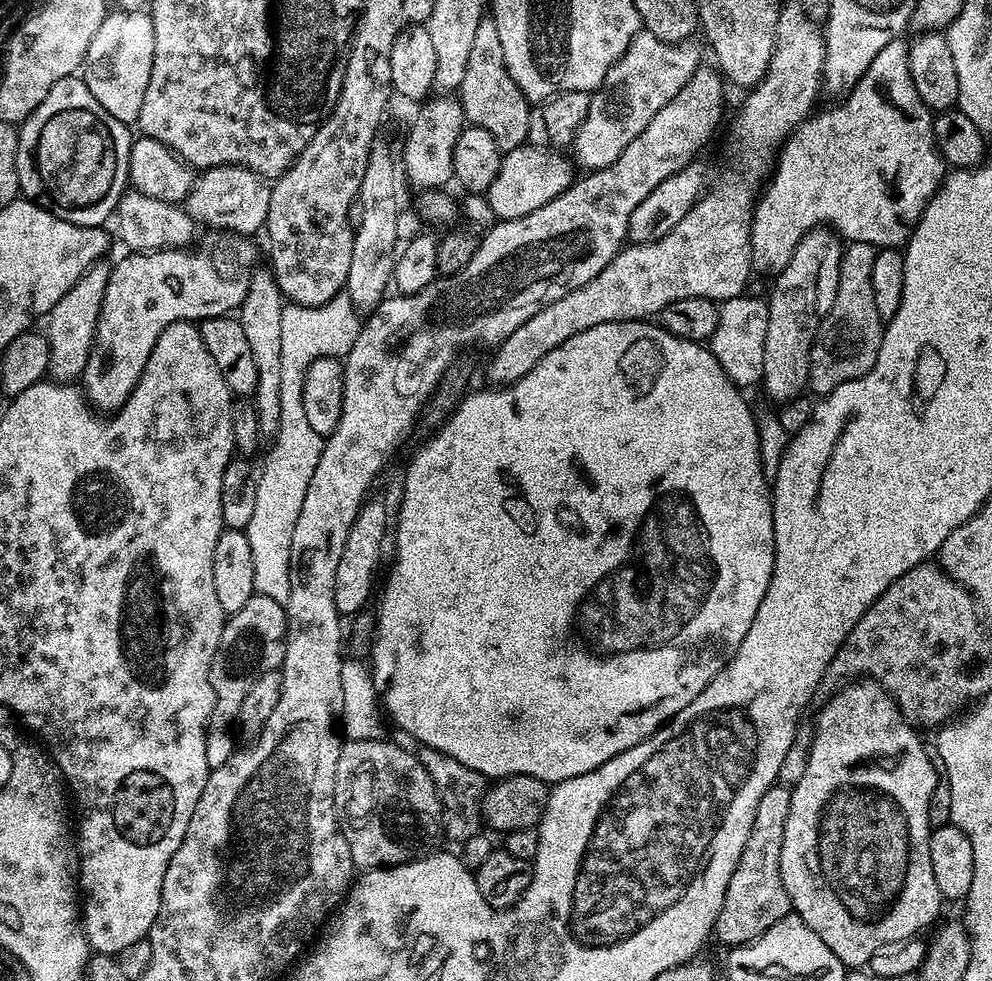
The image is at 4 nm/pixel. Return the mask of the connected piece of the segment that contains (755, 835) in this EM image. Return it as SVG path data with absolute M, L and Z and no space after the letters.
M777 782L762 794L758 810L754 810L750 838L746 838L742 858L738 858L738 866L734 866L734 878L730 878L730 886L726 886L726 898L722 902L722 910L718 910L714 929L715 939L728 944L729 949L758 939L770 930L770 926L774 926L774 922L792 912L792 903L786 894L786 886L782 886L780 873L780 855L786 834L786 818L790 818L791 797L791 787Z

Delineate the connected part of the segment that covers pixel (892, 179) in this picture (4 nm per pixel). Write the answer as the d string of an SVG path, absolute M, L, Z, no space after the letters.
M907 39L892 40L890 46L884 47L878 53L878 58L874 58L874 62L870 62L866 74L862 74L862 78L847 96L839 102L833 103L836 104L833 108L828 108L825 112L817 111L801 122L794 129L792 135L788 137L784 147L780 149L780 154L776 158L775 169L761 191L756 207L752 209L752 267L757 273L769 272L769 277L772 278L779 276L782 269L790 262L794 250L802 242L804 235L812 231L813 228L821 226L831 228L845 241L866 242L872 244L878 250L881 248L900 248L907 244L908 239L912 237L912 228L920 221L930 198L944 182L946 165L936 148L936 139L932 133L933 113L922 102L918 90L914 90L914 82L910 78L908 46L909 41Z

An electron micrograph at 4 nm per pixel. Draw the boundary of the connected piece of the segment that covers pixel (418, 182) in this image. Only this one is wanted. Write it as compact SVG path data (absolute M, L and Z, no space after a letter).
M452 94L433 95L417 108L420 109L404 136L402 176L416 190L440 190L448 186L444 184L451 185L454 180L454 146L458 146L458 134L462 134L466 127L464 111L459 99Z

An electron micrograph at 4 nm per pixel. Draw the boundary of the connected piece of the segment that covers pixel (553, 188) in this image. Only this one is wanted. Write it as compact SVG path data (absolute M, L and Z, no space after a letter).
M527 142L520 148L503 153L498 174L494 174L494 182L490 182L486 193L490 209L494 210L497 220L534 214L534 210L546 206L546 202L558 198L558 194L566 191L574 183L574 164L567 155L565 156L556 150L535 148Z

